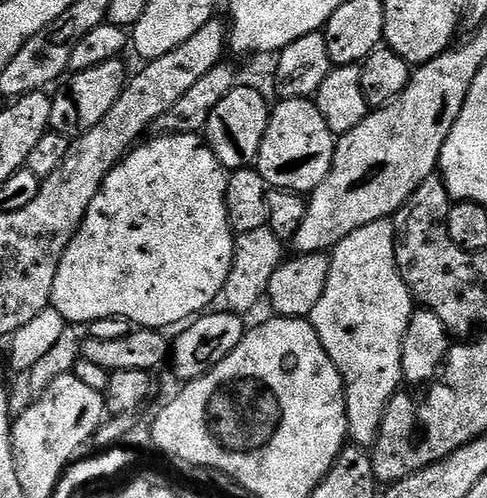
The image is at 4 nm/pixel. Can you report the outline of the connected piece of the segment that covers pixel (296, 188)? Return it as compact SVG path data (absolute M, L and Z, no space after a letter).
M285 98L271 107L266 136L262 136L260 151L254 168L273 190L291 190L301 196L312 191L326 180L336 151L337 135L330 132L322 112L315 101L306 98Z

